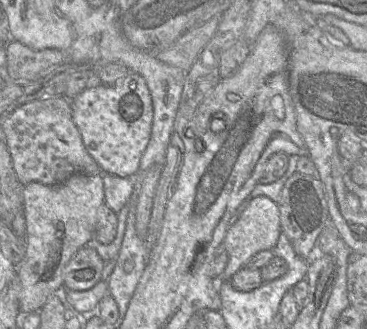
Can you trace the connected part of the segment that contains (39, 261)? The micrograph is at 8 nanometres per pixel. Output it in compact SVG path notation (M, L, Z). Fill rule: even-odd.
M73 174L55 185L31 182L23 185L26 252L17 266L21 285L20 312L39 311L53 294L61 294L64 269L72 256L95 235L97 210L105 202L101 175Z

